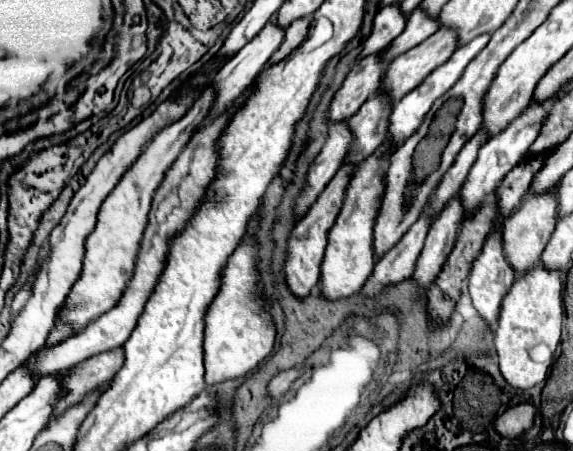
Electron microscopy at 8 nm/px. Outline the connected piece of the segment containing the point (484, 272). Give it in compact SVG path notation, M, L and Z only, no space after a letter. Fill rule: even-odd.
M493 230L487 236L479 256L473 260L473 266L471 266L471 272L469 272L469 296L473 300L473 306L479 310L479 314L485 320L497 322L501 300L503 300L503 296L507 294L507 290L511 288L513 282L515 282L515 270L511 268L511 264L505 258L505 252L503 252L503 234L499 230Z

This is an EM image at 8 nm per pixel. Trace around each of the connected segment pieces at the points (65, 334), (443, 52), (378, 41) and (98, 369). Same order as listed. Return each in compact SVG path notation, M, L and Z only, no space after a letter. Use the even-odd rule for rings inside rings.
M211 84L201 92L199 100L195 100L195 104L191 104L189 112L185 112L185 116L181 116L179 120L175 120L175 124L169 124L169 128L163 128L163 132L159 132L159 136L155 136L155 140L151 140L151 144L143 150L143 156L139 156L139 160L135 160L135 164L123 174L123 180L119 180L119 184L113 188L113 192L105 198L105 202L99 208L97 214L97 224L95 230L87 236L85 240L85 256L83 256L83 272L79 274L79 280L75 280L75 284L71 286L71 292L67 294L67 300L63 302L63 306L59 308L57 316L55 316L55 328L51 328L51 332L47 334L45 344L39 348L39 352L43 348L51 348L55 344L61 344L63 340L79 334L91 320L99 318L103 312L109 312L117 300L121 298L127 282L133 276L133 266L135 266L135 256L139 250L139 242L143 236L143 230L147 226L147 214L149 214L149 206L151 206L151 198L155 188L161 184L165 170L177 160L179 152L185 148L185 144L189 142L189 138L193 136L195 128L199 128L199 124L203 124L203 120L207 118L207 108L211 108L211 100L215 100L215 88L211 88Z
M453 28L437 30L433 36L429 36L427 40L423 40L415 48L399 54L387 66L387 72L385 72L385 78L383 78L383 88L387 88L387 94L391 96L391 100L401 100L407 92L411 92L415 86L419 86L425 80L425 76L429 76L435 68L445 64L457 48L459 48L459 36L455 36Z
M389 4L387 8L381 8L375 16L373 32L365 40L365 48L361 56L369 56L387 48L405 30L405 24L407 24L407 16L403 16L399 4Z
M119 346L109 352L91 356L89 360L77 364L69 372L69 376L63 380L63 386L67 388L67 398L57 402L53 412L55 414L63 412L67 406L77 404L85 392L93 390L99 384L109 382L117 374L117 370L123 366L123 360L125 360L125 352L123 352L123 346ZM111 354L113 354L113 358L109 358Z

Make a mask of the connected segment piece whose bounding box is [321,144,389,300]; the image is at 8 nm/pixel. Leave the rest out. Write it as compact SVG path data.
M381 144L363 164L359 164L359 170L351 178L347 186L347 194L343 200L343 208L329 230L329 242L325 250L325 258L321 264L321 292L335 300L343 296L355 294L371 276L375 266L375 248L373 248L373 224L379 214L379 202L385 192L385 172L389 164L387 144Z

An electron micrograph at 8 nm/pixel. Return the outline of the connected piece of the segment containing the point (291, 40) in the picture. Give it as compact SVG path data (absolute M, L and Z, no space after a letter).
M309 16L291 22L287 26L287 30L285 30L285 40L283 40L281 48L269 58L267 64L277 64L279 60L283 60L283 56L287 56L287 52L291 52L291 48L295 48L295 44L299 44L299 40L303 40L303 36L307 36L307 28L309 26L311 26Z

